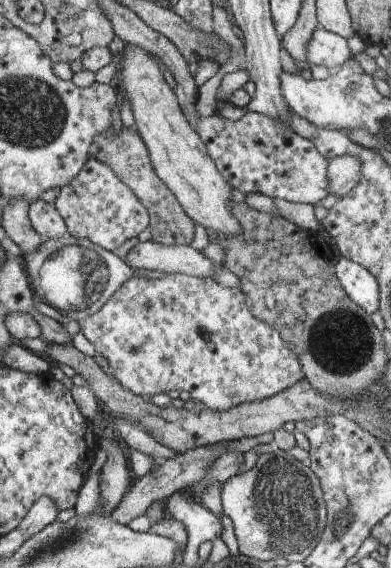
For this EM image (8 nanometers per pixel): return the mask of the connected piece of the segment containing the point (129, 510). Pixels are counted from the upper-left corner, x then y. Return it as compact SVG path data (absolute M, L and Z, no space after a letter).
M149 474L140 477L133 484L129 492L125 493L123 500L113 510L110 517L116 523L128 526L137 516L146 514L147 507L158 497L154 491L153 477Z

